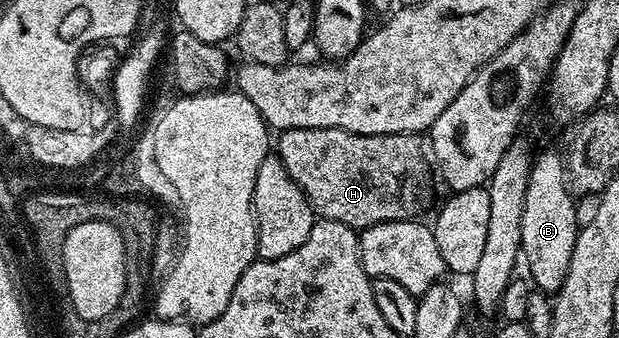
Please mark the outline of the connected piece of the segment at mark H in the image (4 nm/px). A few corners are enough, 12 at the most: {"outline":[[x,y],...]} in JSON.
{"outline":[[285,129],[280,162],[317,218],[402,221],[419,136]]}

